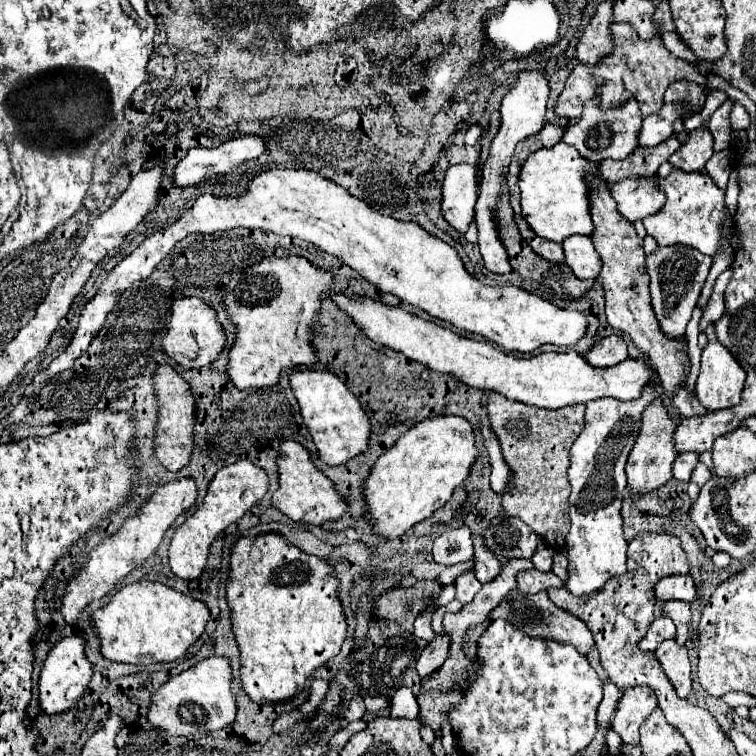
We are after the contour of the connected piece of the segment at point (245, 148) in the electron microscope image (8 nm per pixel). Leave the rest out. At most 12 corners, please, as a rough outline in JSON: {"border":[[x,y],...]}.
{"border":[[239,136],[211,150],[191,148],[175,166],[177,186],[231,174],[267,148]]}

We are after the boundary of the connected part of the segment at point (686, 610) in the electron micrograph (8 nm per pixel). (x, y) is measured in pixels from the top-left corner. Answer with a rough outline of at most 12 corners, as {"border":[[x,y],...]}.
{"border":[[667,602],[663,612],[677,626],[677,642],[685,644],[691,604]]}

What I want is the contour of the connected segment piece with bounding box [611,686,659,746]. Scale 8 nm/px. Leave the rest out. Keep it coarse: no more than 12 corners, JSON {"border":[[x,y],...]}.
{"border":[[647,686],[625,690],[611,728],[639,744],[641,724],[659,708]]}

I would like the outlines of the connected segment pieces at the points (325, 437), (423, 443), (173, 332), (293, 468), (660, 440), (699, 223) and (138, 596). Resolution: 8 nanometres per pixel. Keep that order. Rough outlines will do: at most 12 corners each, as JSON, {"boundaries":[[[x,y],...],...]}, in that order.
{"boundaries":[[[325,370],[291,388],[325,464],[367,450],[373,424],[357,396]],[[469,420],[417,422],[375,462],[373,532],[397,538],[467,480]],[[201,298],[173,302],[163,350],[203,368],[225,350],[217,312]],[[279,446],[277,506],[323,526],[349,510],[309,450]],[[655,398],[625,466],[633,492],[673,478],[677,420]],[[675,168],[643,220],[659,246],[715,256],[729,220],[709,174]],[[161,582],[93,612],[101,654],[173,662],[211,610]]]}

